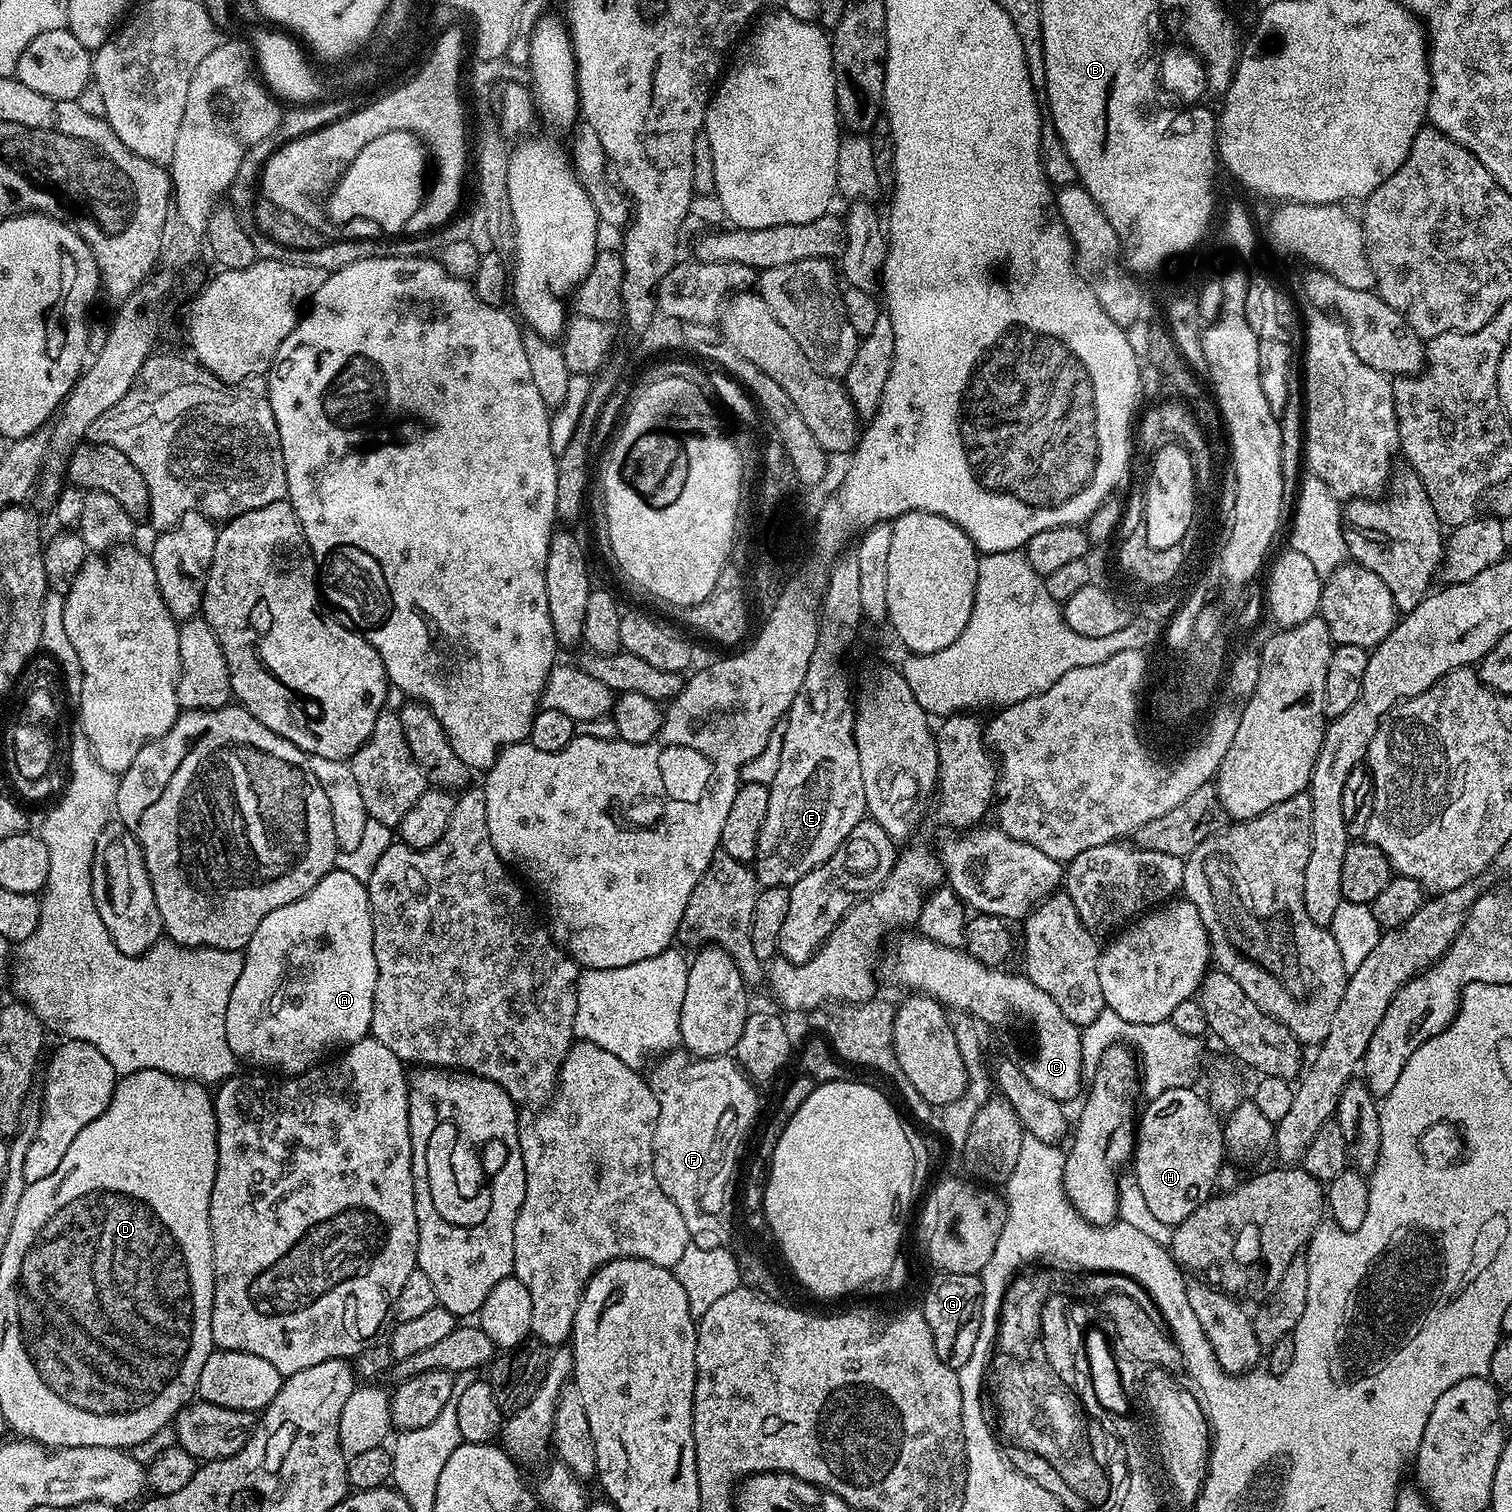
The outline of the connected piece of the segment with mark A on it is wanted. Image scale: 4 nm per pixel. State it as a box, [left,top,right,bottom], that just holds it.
[226,870,378,1076]

